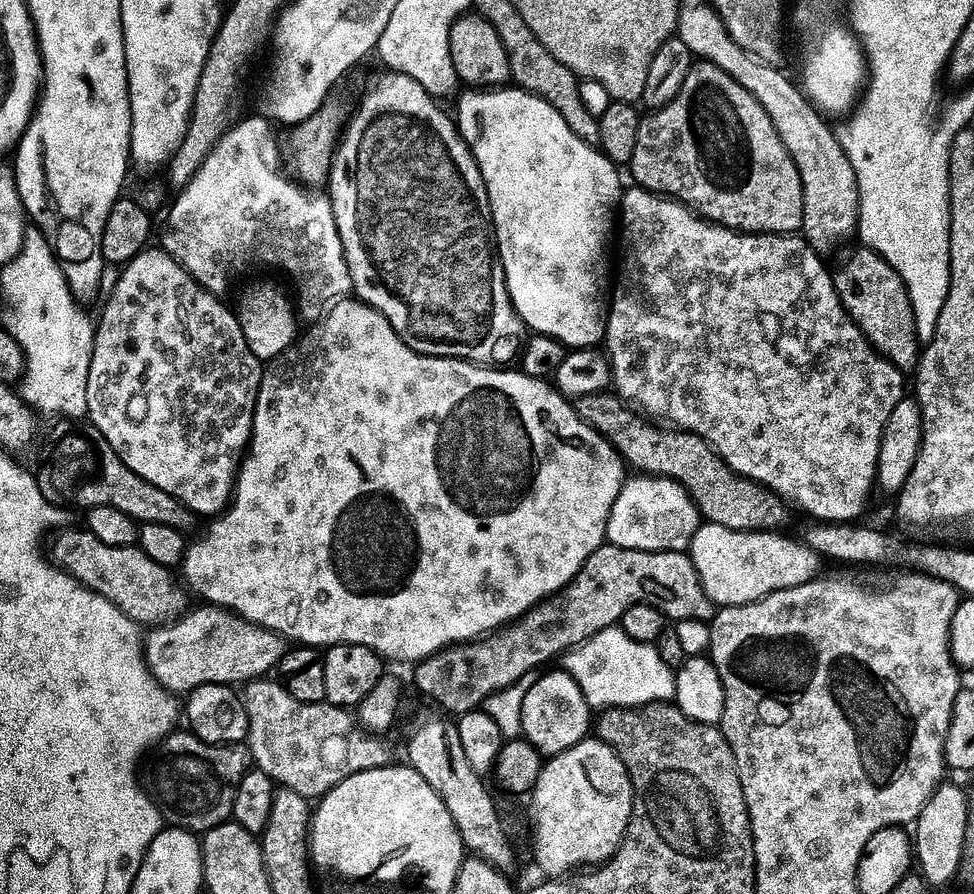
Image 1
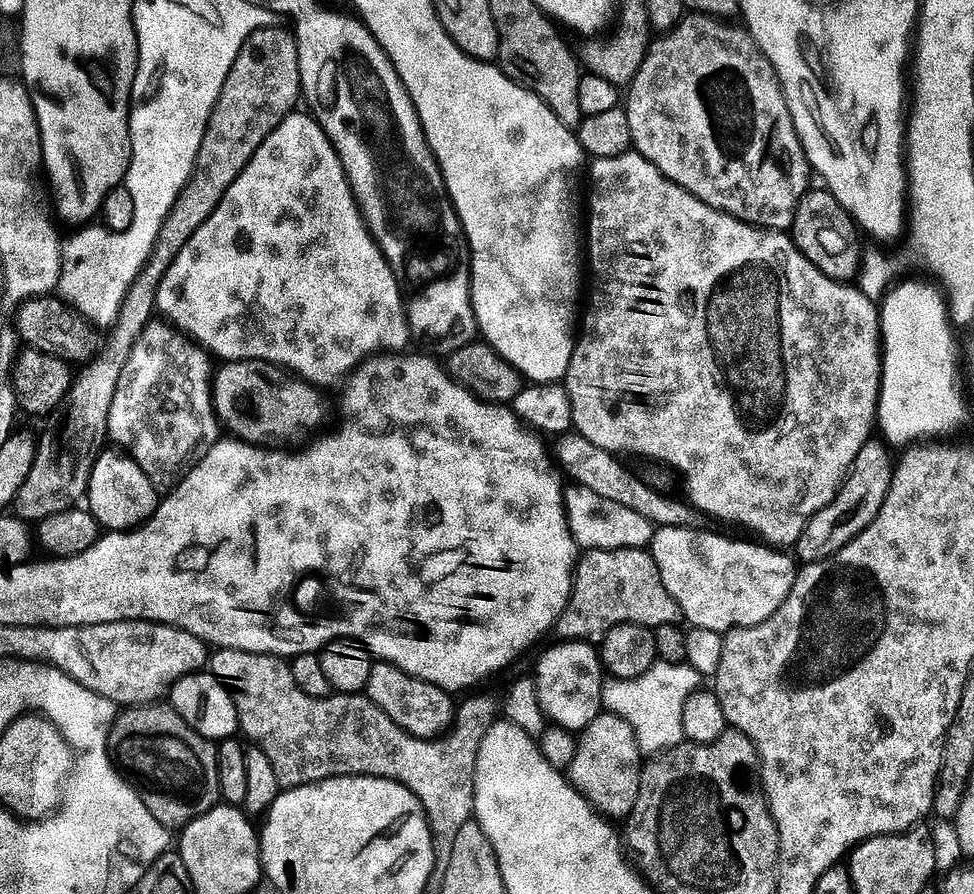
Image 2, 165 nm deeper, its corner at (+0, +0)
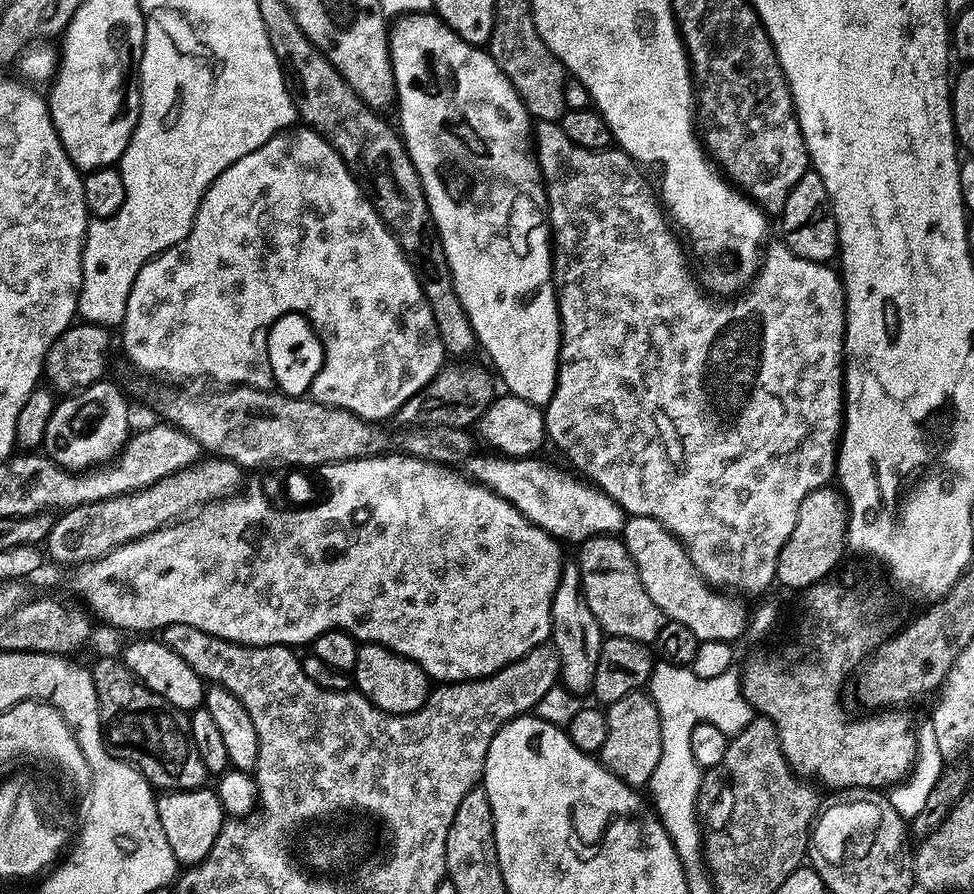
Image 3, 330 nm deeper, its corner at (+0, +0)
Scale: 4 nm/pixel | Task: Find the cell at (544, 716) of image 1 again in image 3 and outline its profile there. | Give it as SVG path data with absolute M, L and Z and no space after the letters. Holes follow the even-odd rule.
M571 574L561 579L552 603L553 645L561 661L561 681L573 695L584 696L595 687L597 663L600 661L604 635L600 623L594 618L581 581Z

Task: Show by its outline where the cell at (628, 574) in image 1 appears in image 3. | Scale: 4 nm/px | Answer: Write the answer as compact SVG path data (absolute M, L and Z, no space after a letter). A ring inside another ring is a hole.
M600 536L600 544L590 544L587 541L579 545L578 552L580 552L580 568L584 571L584 576L582 575L584 597L591 605L593 616L600 623L603 635L608 638L622 636L626 640L633 640L645 646L655 645L658 634L662 634L662 630L670 621L664 611L646 594L646 586L642 586L639 570L623 539L620 539L617 544L608 544L608 536Z

